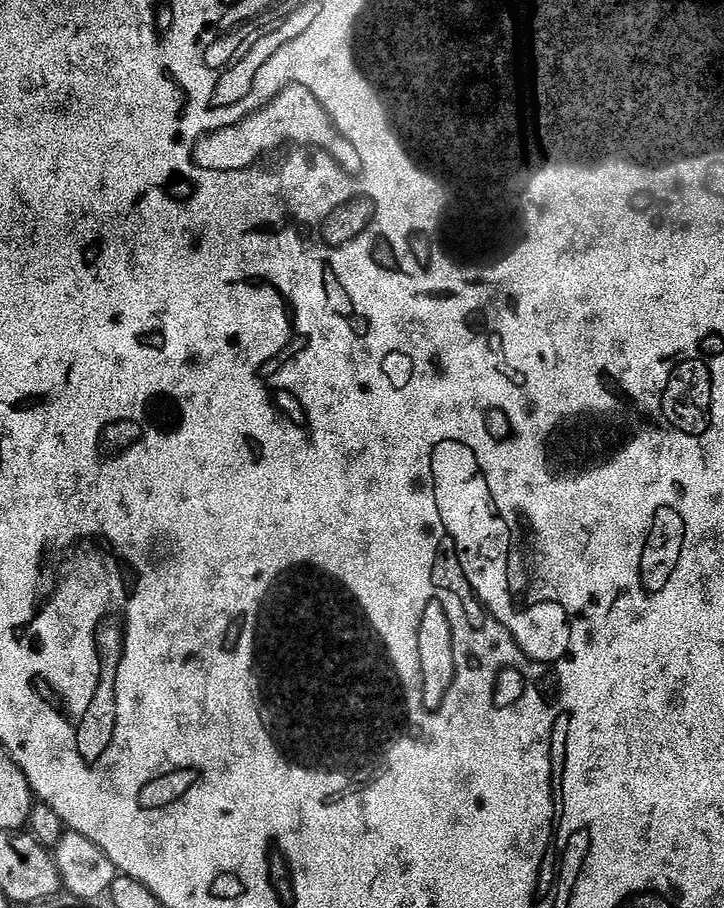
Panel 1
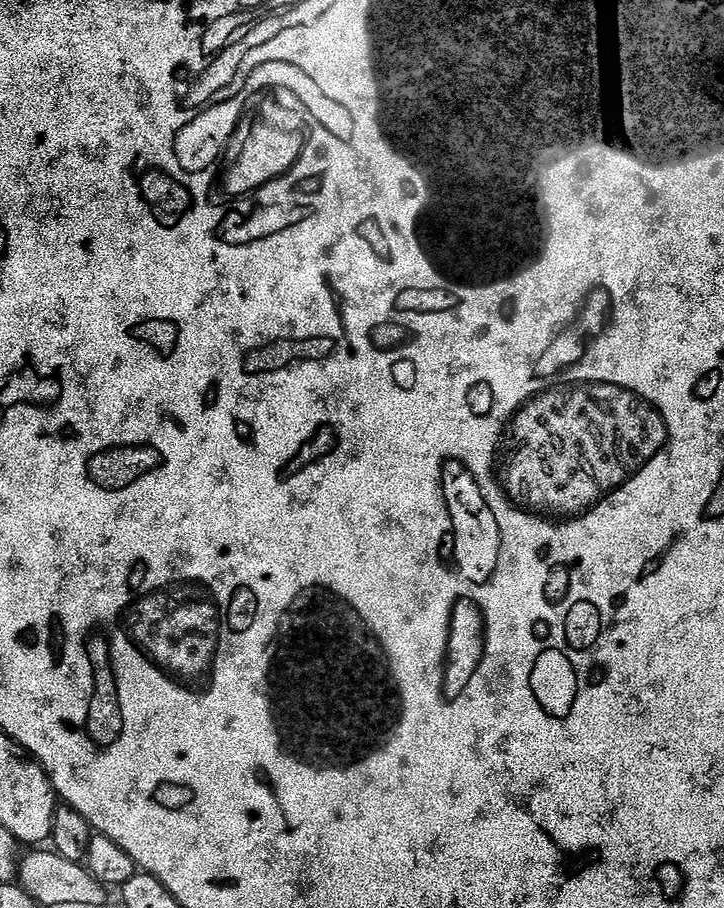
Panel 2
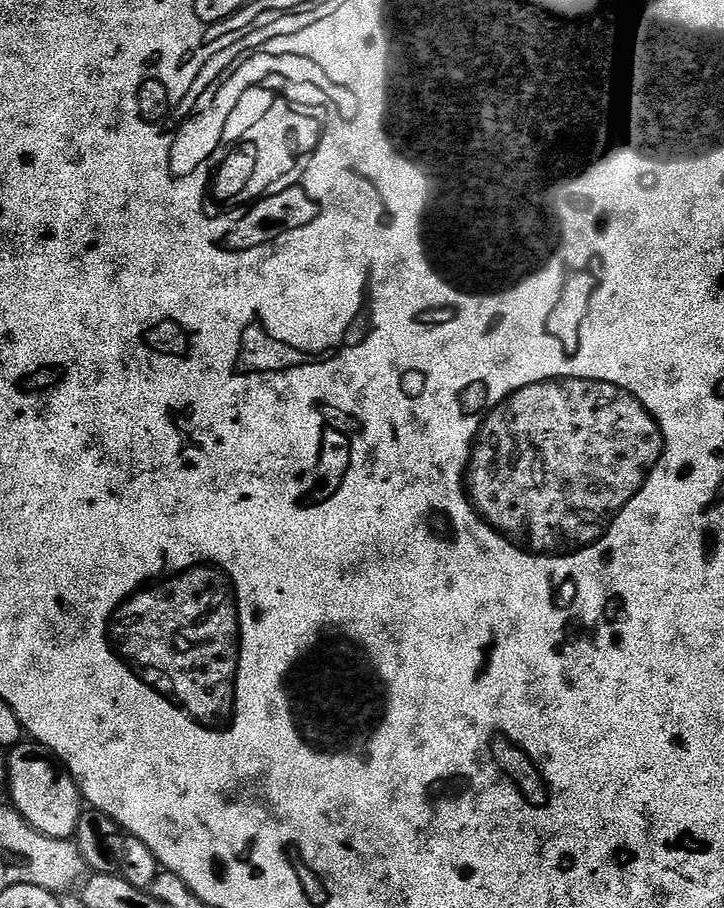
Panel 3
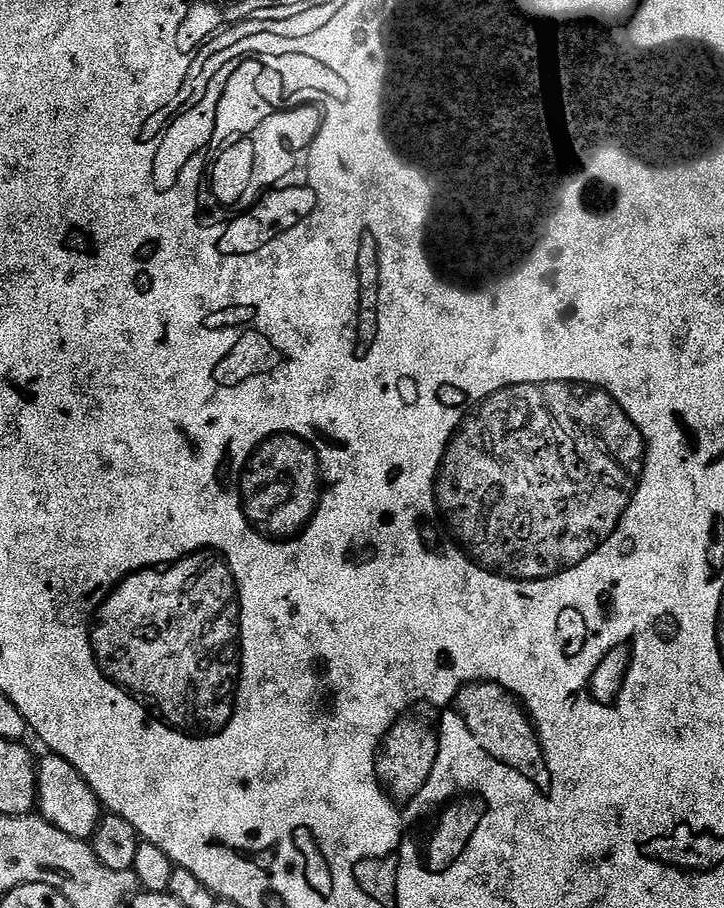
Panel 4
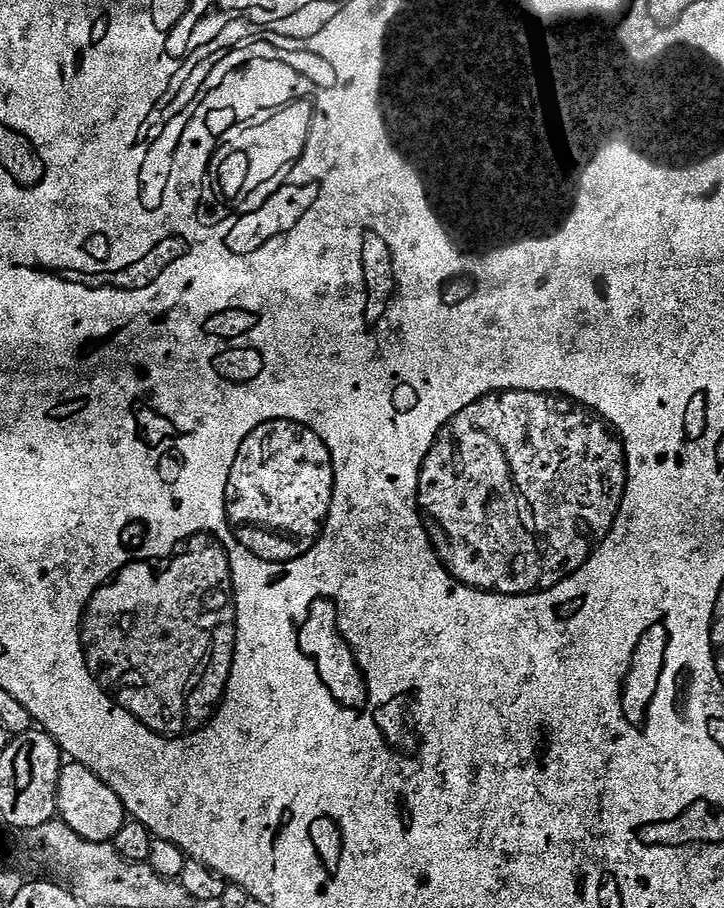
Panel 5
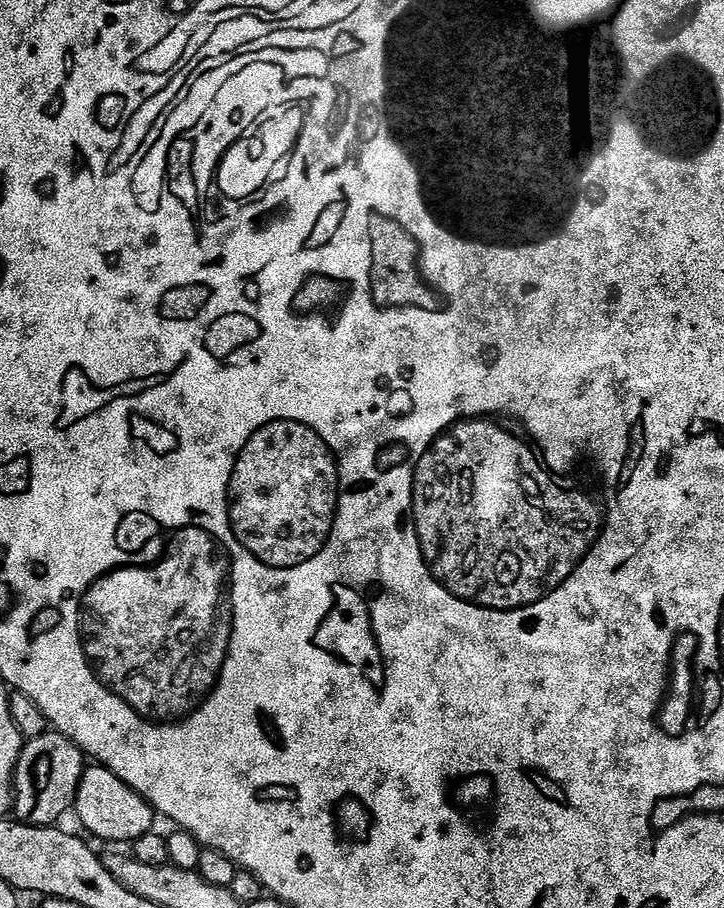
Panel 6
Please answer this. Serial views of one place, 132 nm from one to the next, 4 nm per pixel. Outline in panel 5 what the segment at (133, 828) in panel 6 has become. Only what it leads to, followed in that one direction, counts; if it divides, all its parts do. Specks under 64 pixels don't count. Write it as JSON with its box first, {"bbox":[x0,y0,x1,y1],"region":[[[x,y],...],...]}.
{"bbox":[56,762,126,844],"region":[[[68,762],[60,769],[60,781],[56,791],[56,811],[59,819],[63,820],[74,834],[78,834],[81,840],[106,844],[115,841],[118,830],[126,823],[124,804],[110,790],[98,774],[91,772],[84,764]]]}

